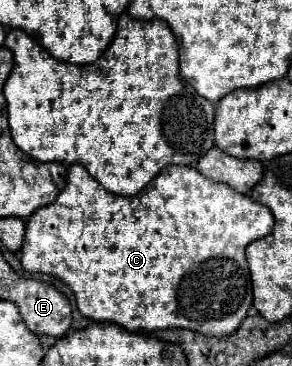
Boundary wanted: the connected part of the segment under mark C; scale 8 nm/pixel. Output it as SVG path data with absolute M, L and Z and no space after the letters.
M71 165L67 169L67 179L63 191L57 195L57 199L45 207L39 207L25 225L25 237L21 247L21 265L29 273L47 273L71 287L77 299L77 309L81 315L93 319L93 321L107 321L121 325L129 331L155 331L155 329L169 329L169 327L181 327L191 331L203 331L205 335L231 335L241 321L247 315L247 309L251 307L251 277L245 261L245 249L251 241L261 239L269 235L273 229L273 215L269 207L253 203L247 195L237 193L225 183L215 183L207 177L203 177L195 167L179 167L169 165L165 167L149 185L145 185L137 195L133 197L115 197L113 193L105 191L81 165Z

